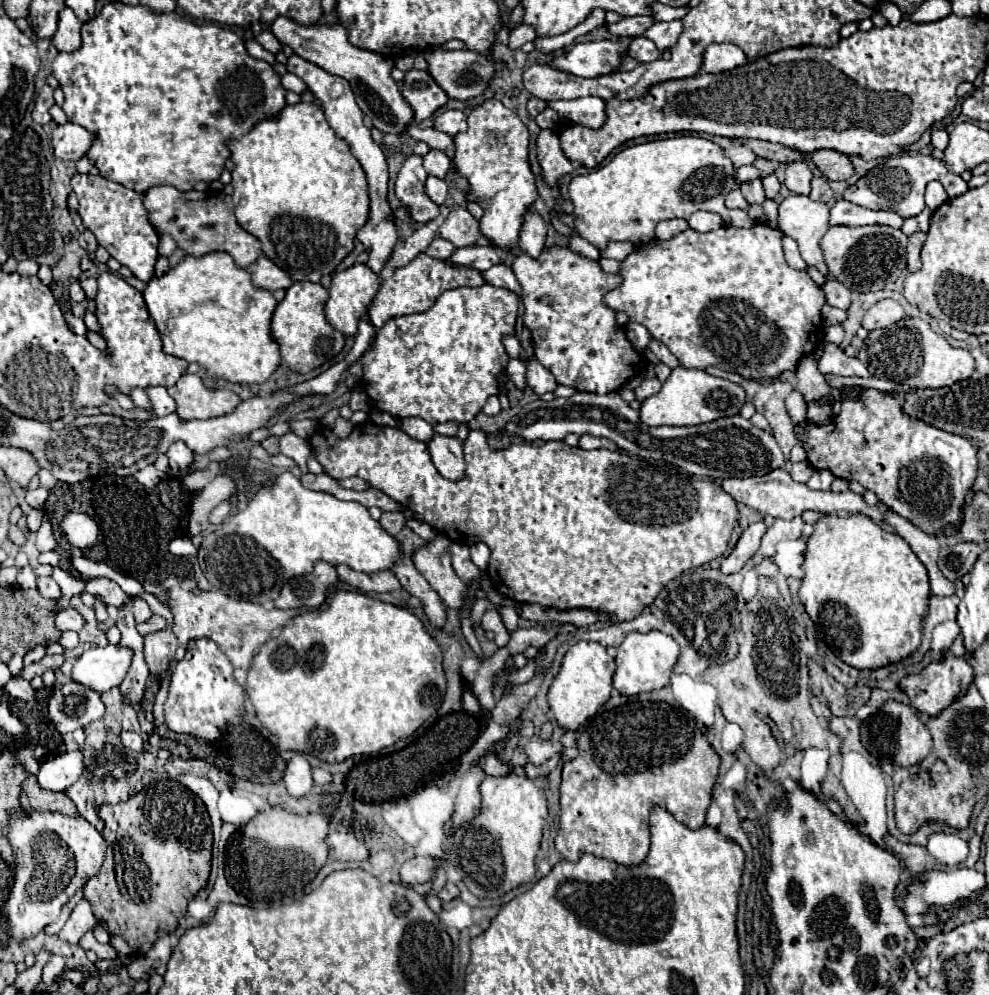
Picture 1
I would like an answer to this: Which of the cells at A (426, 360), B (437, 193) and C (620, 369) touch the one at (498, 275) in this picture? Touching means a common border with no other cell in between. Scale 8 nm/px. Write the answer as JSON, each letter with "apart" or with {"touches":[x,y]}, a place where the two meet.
{"A":{"touches":[503,287]},"B":"apart","C":{"touches":[517,280]}}

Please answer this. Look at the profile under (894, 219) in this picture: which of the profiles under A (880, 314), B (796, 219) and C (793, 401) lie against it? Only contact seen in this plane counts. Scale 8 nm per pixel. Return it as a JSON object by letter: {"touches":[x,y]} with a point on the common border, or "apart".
{"A":"apart","B":{"touches":[828,217]},"C":"apart"}

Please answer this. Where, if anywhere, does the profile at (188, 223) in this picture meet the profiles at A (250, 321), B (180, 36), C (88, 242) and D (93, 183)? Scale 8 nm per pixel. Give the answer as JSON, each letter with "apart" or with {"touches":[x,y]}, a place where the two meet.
{"A":{"touches":[219,251]},"B":{"touches":[167,184]},"C":"apart","D":{"touches":[148,218]}}

